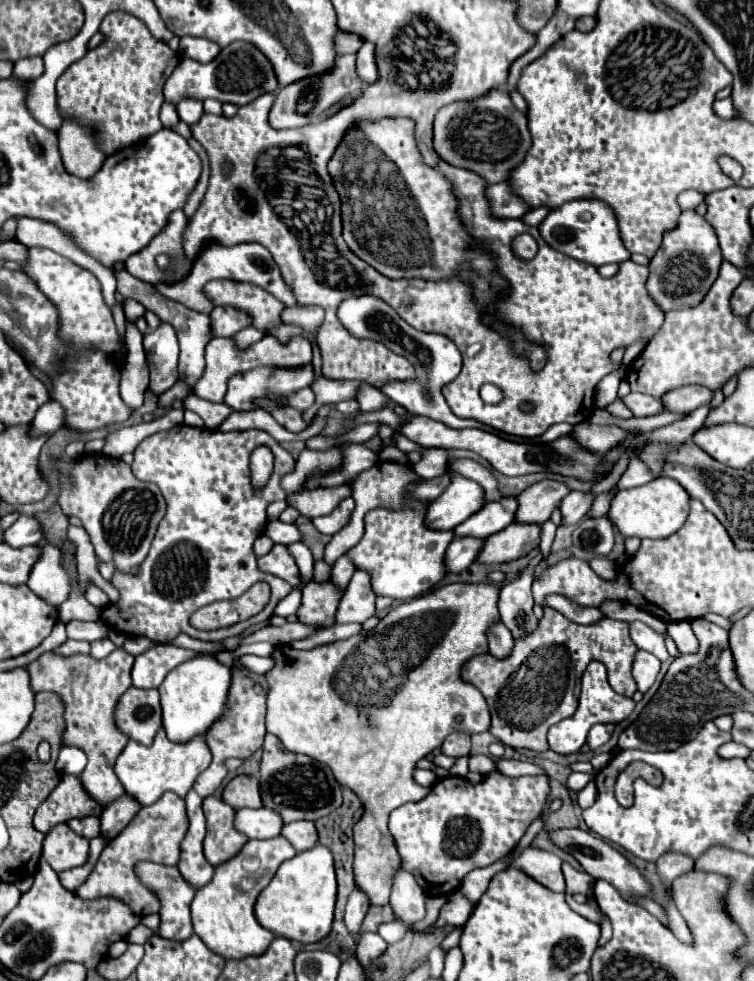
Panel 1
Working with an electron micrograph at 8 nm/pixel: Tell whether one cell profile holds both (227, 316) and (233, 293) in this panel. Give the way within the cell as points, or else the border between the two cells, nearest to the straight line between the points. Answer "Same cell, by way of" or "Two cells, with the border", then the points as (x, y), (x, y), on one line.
Two cells, with the border (214, 307), (230, 306), (234, 307), (235, 309), (238, 309), (239, 311), (245, 312), (248, 315), (248, 318), (251, 318), (250, 326)

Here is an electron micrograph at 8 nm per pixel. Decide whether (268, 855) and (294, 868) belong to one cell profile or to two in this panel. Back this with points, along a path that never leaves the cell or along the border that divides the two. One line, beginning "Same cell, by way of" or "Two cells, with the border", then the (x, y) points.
Two cells, with the border (276, 936), (257, 921), (254, 914), (254, 906), (259, 893), (269, 885), (281, 863), (292, 859), (297, 853)

